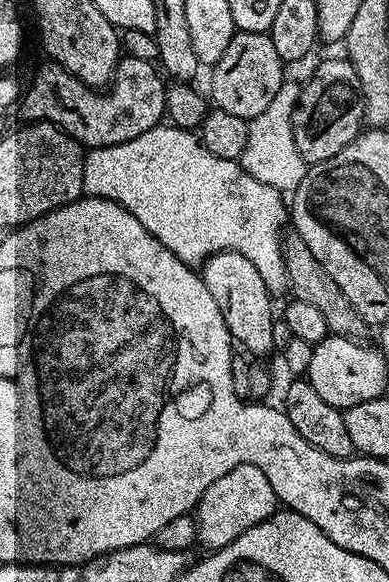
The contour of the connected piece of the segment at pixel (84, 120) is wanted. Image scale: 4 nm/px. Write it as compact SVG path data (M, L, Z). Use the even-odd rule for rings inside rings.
M126 55L119 62L105 93L95 93L91 88L85 87L63 67L49 66L40 68L30 87L28 83L25 88L20 100L22 115L26 118L23 120L52 123L87 148L132 141L132 137L140 137L140 133L159 126L167 114L167 84L162 84L163 76L159 68L154 63L140 61L140 57ZM106 93L107 95L102 95Z

